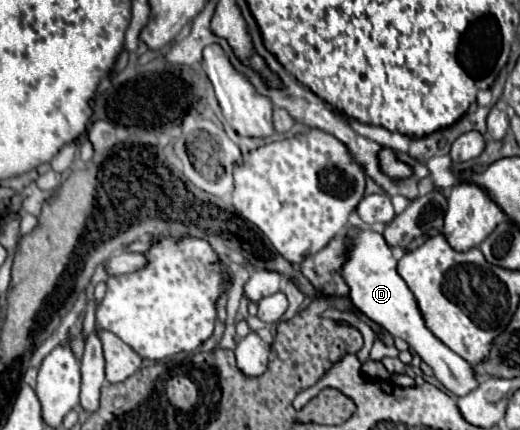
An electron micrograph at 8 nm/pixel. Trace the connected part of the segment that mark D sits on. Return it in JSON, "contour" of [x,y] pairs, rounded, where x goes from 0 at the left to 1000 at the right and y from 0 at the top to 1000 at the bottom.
{"contour":[[[685,523],[665,533],[665,607],[658,612],[654,640],[673,667],[673,695],[681,714],[696,723],[704,737],[712,737],[719,751],[727,751],[735,765],[742,765],[754,784],[773,784],[777,793],[785,793],[785,802],[812,830],[812,840],[819,840],[835,858],[838,881],[862,909],[869,909],[877,923],[888,923],[900,919],[912,900],[919,900],[904,844],[892,840],[885,826],[877,826],[869,812],[862,812],[815,756],[800,695],[785,672],[785,663],[777,658],[777,649],[765,640],[754,579],[731,542],[692,533]]]}

